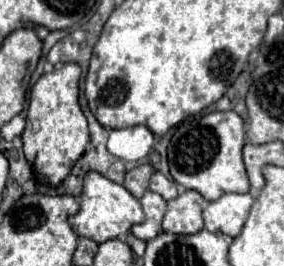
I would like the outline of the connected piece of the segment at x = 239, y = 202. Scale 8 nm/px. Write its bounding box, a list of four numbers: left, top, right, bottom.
[204,192,254,236]

